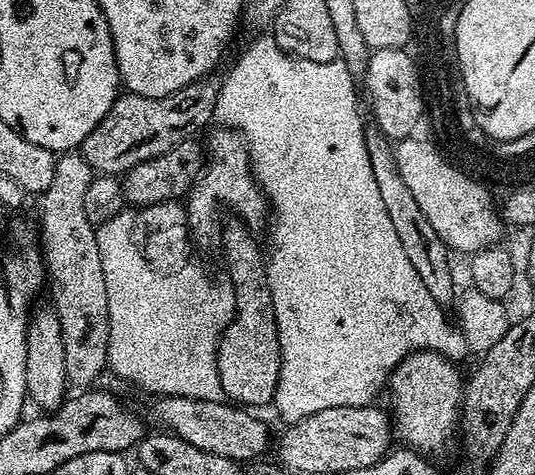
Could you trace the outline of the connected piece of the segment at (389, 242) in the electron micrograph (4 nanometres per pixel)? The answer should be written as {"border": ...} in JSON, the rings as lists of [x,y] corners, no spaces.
{"border":[[[261,35],[241,53],[241,58],[233,65],[233,70],[226,75],[218,87],[221,105],[249,105],[249,138],[245,140],[249,146],[249,164],[253,166],[253,176],[261,186],[268,204],[271,206],[271,225],[273,234],[269,241],[273,244],[273,254],[268,254],[265,270],[267,283],[273,300],[275,323],[279,331],[279,347],[281,348],[281,370],[279,383],[273,396],[272,404],[277,405],[277,413],[285,423],[302,421],[307,415],[315,415],[315,411],[327,411],[327,407],[347,407],[348,405],[368,405],[374,400],[377,392],[386,388],[393,368],[407,355],[417,353],[421,349],[440,350],[441,340],[445,337],[445,311],[443,306],[433,298],[431,291],[423,287],[423,279],[415,267],[411,267],[411,259],[403,252],[399,244],[399,235],[395,235],[395,226],[387,215],[387,207],[383,207],[383,199],[379,195],[379,187],[375,184],[375,175],[371,172],[371,159],[367,159],[367,143],[365,142],[366,122],[361,121],[357,114],[357,89],[353,86],[355,75],[347,71],[347,67],[339,59],[327,63],[311,63],[307,59],[291,57],[284,53],[275,43],[272,35]]]}

